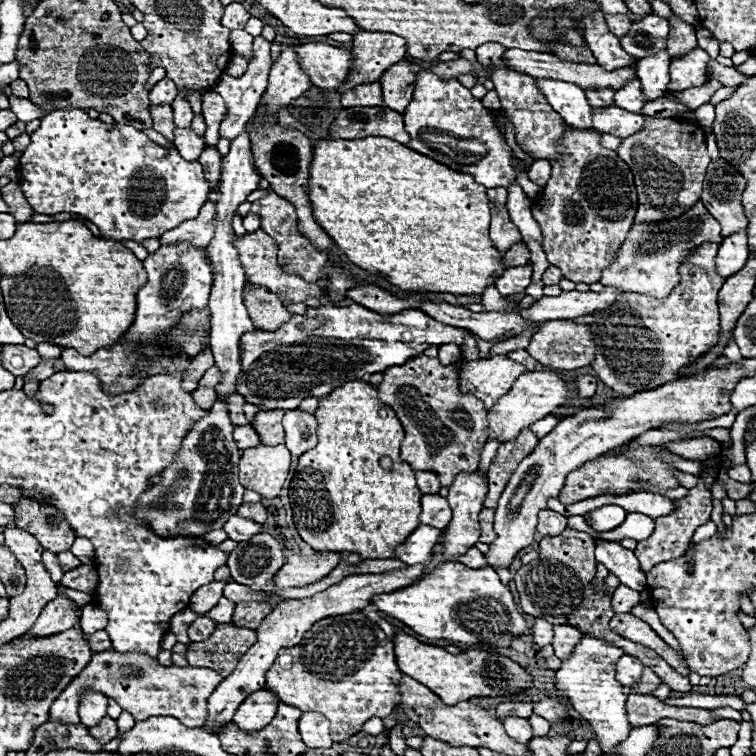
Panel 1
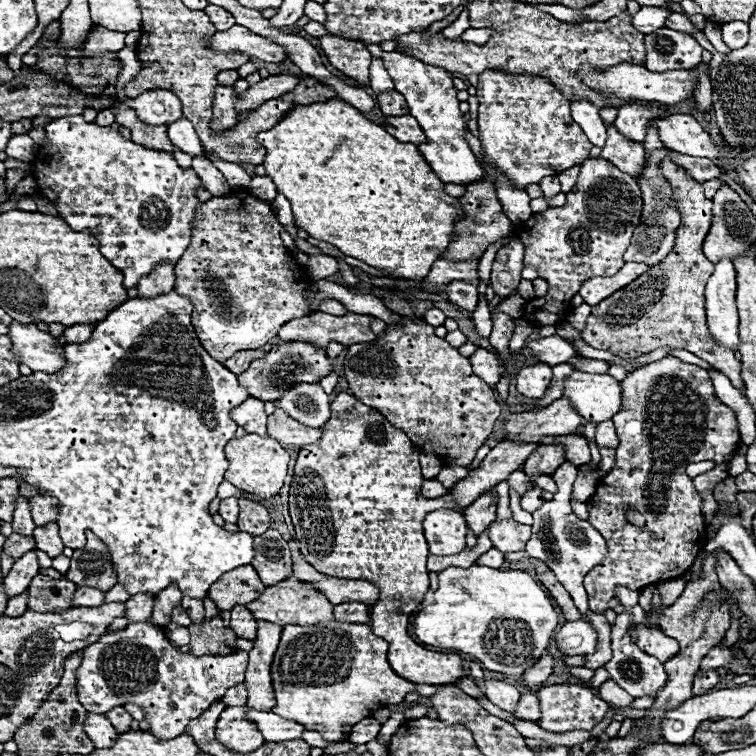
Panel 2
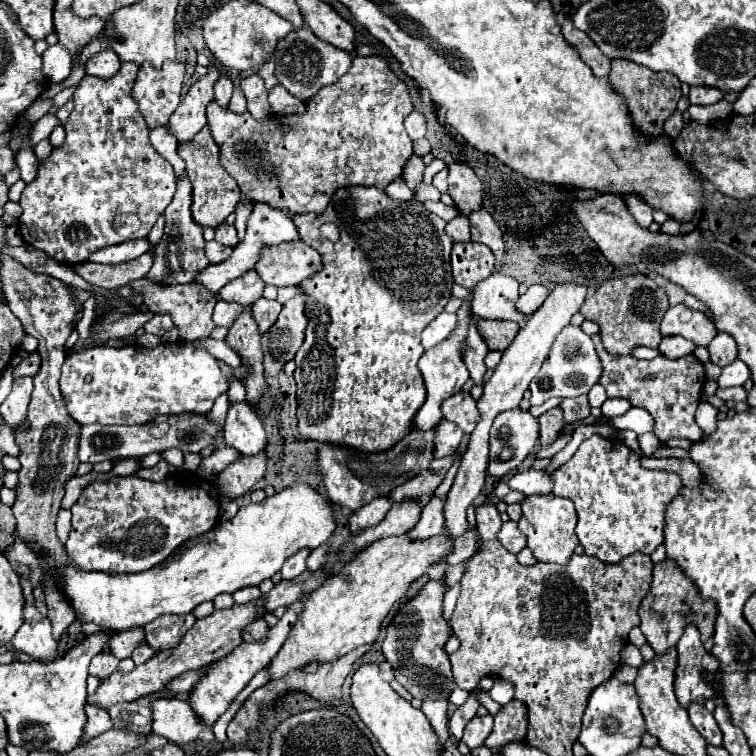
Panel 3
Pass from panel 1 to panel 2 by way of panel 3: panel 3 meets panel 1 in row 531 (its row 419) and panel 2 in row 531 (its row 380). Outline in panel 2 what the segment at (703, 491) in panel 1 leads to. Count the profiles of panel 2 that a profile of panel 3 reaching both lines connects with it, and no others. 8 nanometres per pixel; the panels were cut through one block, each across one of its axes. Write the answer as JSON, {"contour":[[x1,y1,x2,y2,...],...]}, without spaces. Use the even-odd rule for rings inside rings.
{"contour":[[664,358,660,362,638,368,636,372,630,372,620,384,624,390,622,394,626,396,626,404,622,404,622,412,612,416,616,432,620,436,620,446,616,448,616,466,600,480,594,496,588,502,590,524,594,524,594,528,598,528,602,536,606,536,608,544,606,560,602,560,598,568,592,568,584,578,584,588,590,598,590,610,598,614,604,614,604,610,608,610,608,600,614,598,616,586,640,590,648,584,672,580,688,572,690,564,706,544,706,522,702,516,704,500,700,492,696,492,692,478,686,474,686,466,704,460,712,460,718,466,726,462,732,452,736,452,740,442,734,412,718,400,708,370,700,366,686,364,678,358],[626,508,642,512,646,524,634,526,626,522]]}

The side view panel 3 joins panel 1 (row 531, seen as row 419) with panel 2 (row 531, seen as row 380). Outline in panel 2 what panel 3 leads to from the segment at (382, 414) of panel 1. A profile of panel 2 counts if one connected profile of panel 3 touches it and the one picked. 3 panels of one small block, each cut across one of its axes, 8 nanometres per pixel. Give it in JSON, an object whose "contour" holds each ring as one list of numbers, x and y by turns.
{"contour":[[342,392,332,402,332,416,322,426,322,440,314,444,306,444,298,452,294,478,290,484,290,516,296,528,296,538,300,542,300,552,318,572,326,576,370,580,380,588,380,598,374,604,374,608,370,608,370,628,376,636,384,638,390,644,388,660,398,676,416,684,432,684,432,686,456,684,460,678,466,676,458,654,428,652,426,648,416,644,406,632,410,614,416,610,416,606,422,602,428,590,428,570,426,570,428,544,422,536,422,520,426,518,426,512,432,512,434,508,470,506,488,488,496,486,498,482,506,480,508,474,518,470,518,466,524,460,528,460,534,448,536,444,518,444,514,440,500,442,496,448,488,452,480,468,474,470,470,476,466,476,454,488,454,492,438,500,426,500,420,496,420,488,424,481,419,462,420,448,416,449,410,438,402,430,394,428,378,410,364,406,352,394]]}

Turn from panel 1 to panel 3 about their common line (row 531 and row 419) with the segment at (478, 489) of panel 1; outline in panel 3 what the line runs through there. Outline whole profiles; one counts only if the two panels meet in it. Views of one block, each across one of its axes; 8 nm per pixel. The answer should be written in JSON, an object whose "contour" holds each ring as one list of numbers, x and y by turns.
{"contour":[[458,392,446,398,446,402,442,402,442,414,444,414,444,420,454,422,466,434,470,434,476,428,480,418,476,400,468,392]]}

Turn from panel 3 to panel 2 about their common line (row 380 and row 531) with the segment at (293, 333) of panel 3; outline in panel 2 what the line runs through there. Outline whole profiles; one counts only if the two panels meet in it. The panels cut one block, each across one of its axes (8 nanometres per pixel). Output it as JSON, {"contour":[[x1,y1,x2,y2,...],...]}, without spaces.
{"contour":[[270,528,262,536,254,536,254,560,250,564,266,586,274,586,284,578,292,576,292,558,288,542,278,530]]}

